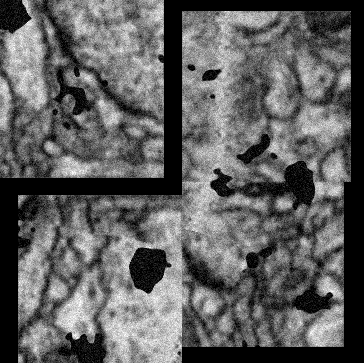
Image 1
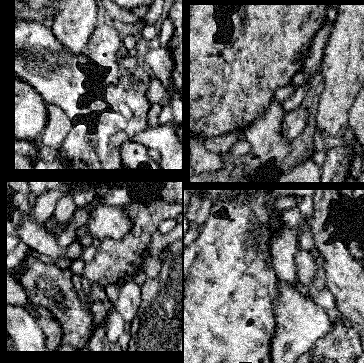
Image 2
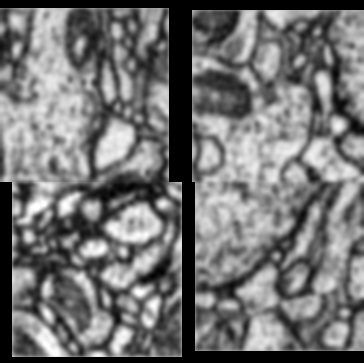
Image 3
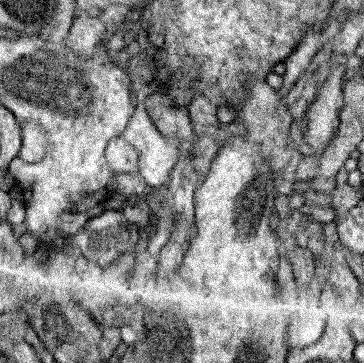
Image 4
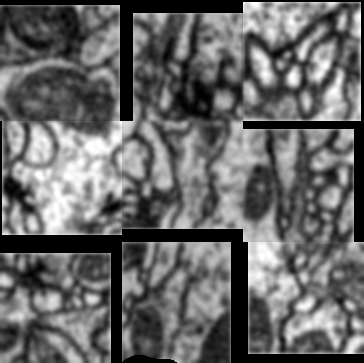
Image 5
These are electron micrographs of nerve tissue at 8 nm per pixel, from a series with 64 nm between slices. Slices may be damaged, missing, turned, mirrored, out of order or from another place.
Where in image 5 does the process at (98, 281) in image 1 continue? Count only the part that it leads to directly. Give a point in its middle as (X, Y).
(308, 303)

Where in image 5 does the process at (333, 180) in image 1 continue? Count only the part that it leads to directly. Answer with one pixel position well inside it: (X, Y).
(41, 146)

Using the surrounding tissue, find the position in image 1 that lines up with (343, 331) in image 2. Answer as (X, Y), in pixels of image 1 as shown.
(37, 325)

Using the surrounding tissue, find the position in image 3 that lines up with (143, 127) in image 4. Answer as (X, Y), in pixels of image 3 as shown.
(326, 146)

